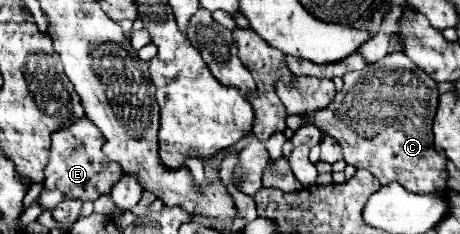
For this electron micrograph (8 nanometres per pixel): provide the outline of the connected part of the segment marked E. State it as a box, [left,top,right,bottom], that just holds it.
[39,117,123,209]

